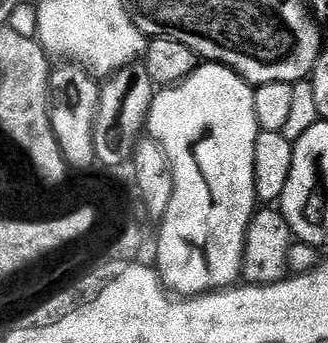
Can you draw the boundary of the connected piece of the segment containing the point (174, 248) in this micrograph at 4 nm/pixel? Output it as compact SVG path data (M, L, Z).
M204 62L196 66L195 72L185 77L181 83L173 87L164 87L156 90L155 100L151 102L151 108L147 114L146 130L150 138L156 139L171 161L171 176L173 177L173 197L169 201L169 209L163 214L159 231L159 263L157 270L163 281L163 286L183 297L202 295L209 291L217 291L224 287L238 284L243 270L243 250L245 249L245 233L252 215L257 210L255 197L255 178L253 177L253 149L259 136L259 122L257 113L253 109L253 97L255 96L251 84L246 83L235 71L228 67L222 67L219 63Z

